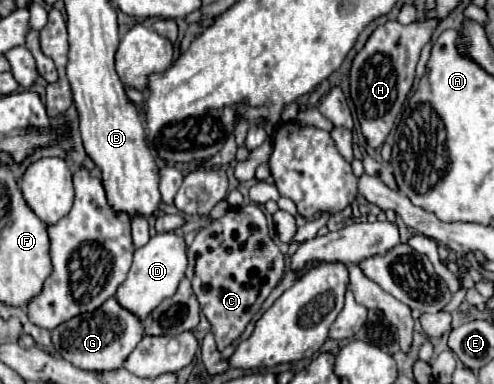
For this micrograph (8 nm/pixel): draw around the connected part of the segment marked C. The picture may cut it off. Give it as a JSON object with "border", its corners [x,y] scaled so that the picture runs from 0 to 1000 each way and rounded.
{"border":[[[516,529],[468,539],[455,565],[411,591],[379,648],[379,674],[379,727],[431,852],[443,914],[488,878],[577,711],[573,659],[545,617],[536,555]]]}

